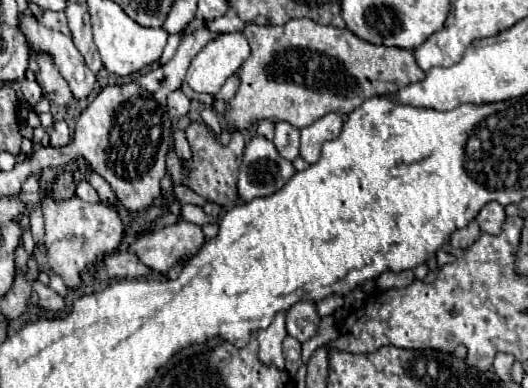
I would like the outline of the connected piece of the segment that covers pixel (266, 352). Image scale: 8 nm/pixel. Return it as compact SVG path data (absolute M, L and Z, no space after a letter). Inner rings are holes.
M277 312L269 328L257 332L257 342L259 342L259 358L265 364L275 364L279 370L285 368L285 358L281 352L281 342L287 336L285 330L285 312Z

